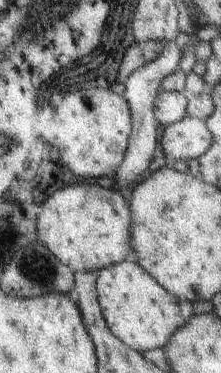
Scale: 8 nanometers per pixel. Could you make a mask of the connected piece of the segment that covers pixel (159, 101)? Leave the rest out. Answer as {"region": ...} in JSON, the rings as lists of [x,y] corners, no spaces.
{"region":[[[159,89],[154,97],[153,115],[161,125],[169,125],[186,115],[186,105],[189,95],[178,91],[163,91]]]}

